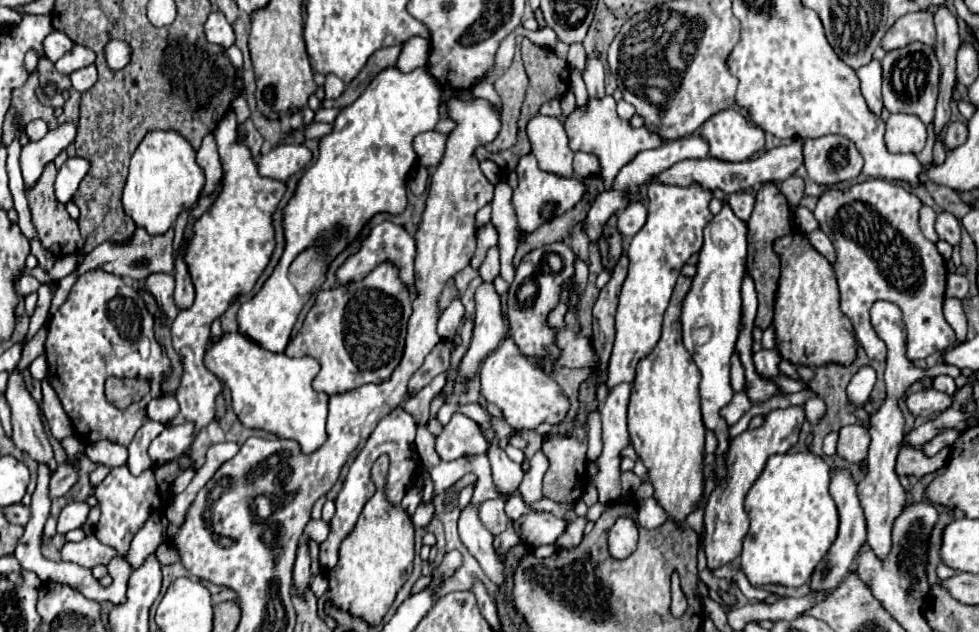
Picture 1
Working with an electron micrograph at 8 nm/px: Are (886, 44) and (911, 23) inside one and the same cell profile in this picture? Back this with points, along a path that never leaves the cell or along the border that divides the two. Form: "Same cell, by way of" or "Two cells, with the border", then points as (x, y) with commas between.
Same cell, by way of (900, 34)

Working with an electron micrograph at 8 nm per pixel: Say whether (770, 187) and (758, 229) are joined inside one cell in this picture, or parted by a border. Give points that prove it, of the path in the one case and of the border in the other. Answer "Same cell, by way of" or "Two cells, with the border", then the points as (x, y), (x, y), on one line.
Same cell, by way of (768, 209)

